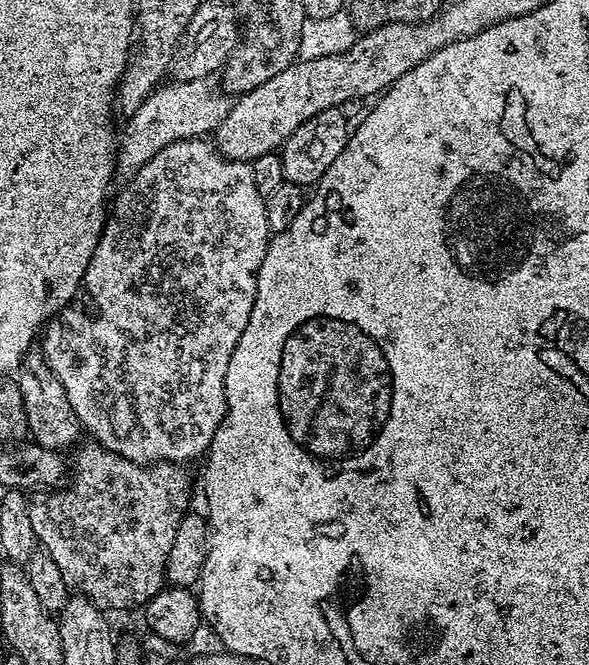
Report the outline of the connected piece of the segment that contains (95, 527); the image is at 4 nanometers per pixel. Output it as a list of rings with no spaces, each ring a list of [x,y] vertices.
[[[81,443],[75,449],[76,473],[70,476],[72,488],[40,490],[29,499],[34,534],[39,547],[54,558],[58,570],[62,570],[62,578],[69,589],[87,596],[94,606],[101,610],[113,608],[116,612],[136,608],[139,604],[140,607],[147,606],[166,587],[166,562],[170,558],[178,526],[190,508],[188,499],[192,496],[192,480],[184,469],[187,467],[179,463],[136,464],[106,450],[101,444],[87,443]]]

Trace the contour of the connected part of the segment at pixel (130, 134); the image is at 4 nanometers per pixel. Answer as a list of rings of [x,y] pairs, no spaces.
[[[211,79],[207,80],[177,80],[172,84],[164,82],[157,87],[155,92],[134,110],[134,114],[127,117],[128,124],[118,136],[116,149],[116,171],[124,178],[130,178],[139,168],[146,166],[158,150],[166,150],[170,142],[179,140],[194,140],[207,137],[224,119],[229,119],[234,104],[229,93],[212,85]]]

